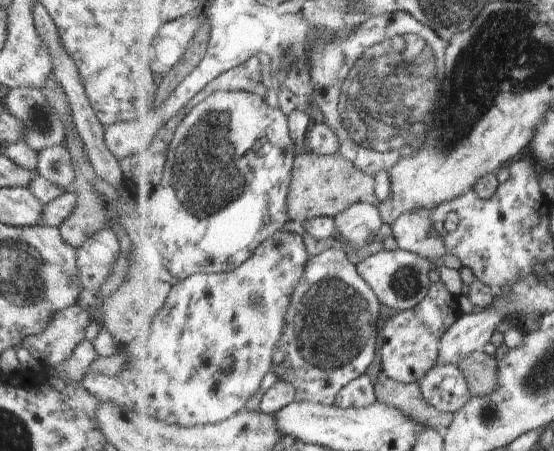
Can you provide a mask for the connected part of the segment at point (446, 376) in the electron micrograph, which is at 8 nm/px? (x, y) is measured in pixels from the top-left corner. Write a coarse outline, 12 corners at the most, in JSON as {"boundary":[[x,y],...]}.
{"boundary":[[438,362],[421,382],[426,400],[457,413],[473,397],[467,376]]}

